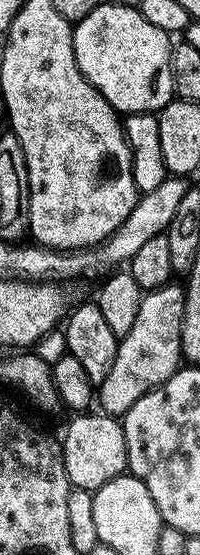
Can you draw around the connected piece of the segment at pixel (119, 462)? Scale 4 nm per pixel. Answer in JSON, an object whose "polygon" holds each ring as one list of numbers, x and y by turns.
{"polygon":[[106,413,91,414,76,414,72,418,75,420,68,425,67,432,61,435,61,442,65,473,72,488,94,493,101,485,113,481,127,471,127,446,123,424,118,418]]}

